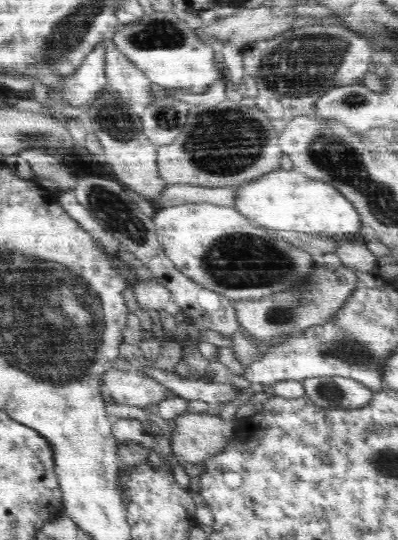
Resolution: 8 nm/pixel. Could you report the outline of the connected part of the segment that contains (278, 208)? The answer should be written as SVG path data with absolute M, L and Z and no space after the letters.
M274 170L259 178L235 186L235 209L250 219L256 226L271 229L274 232L298 231L314 235L340 238L360 237L360 215L354 205L337 189L320 180L314 180L294 170Z

